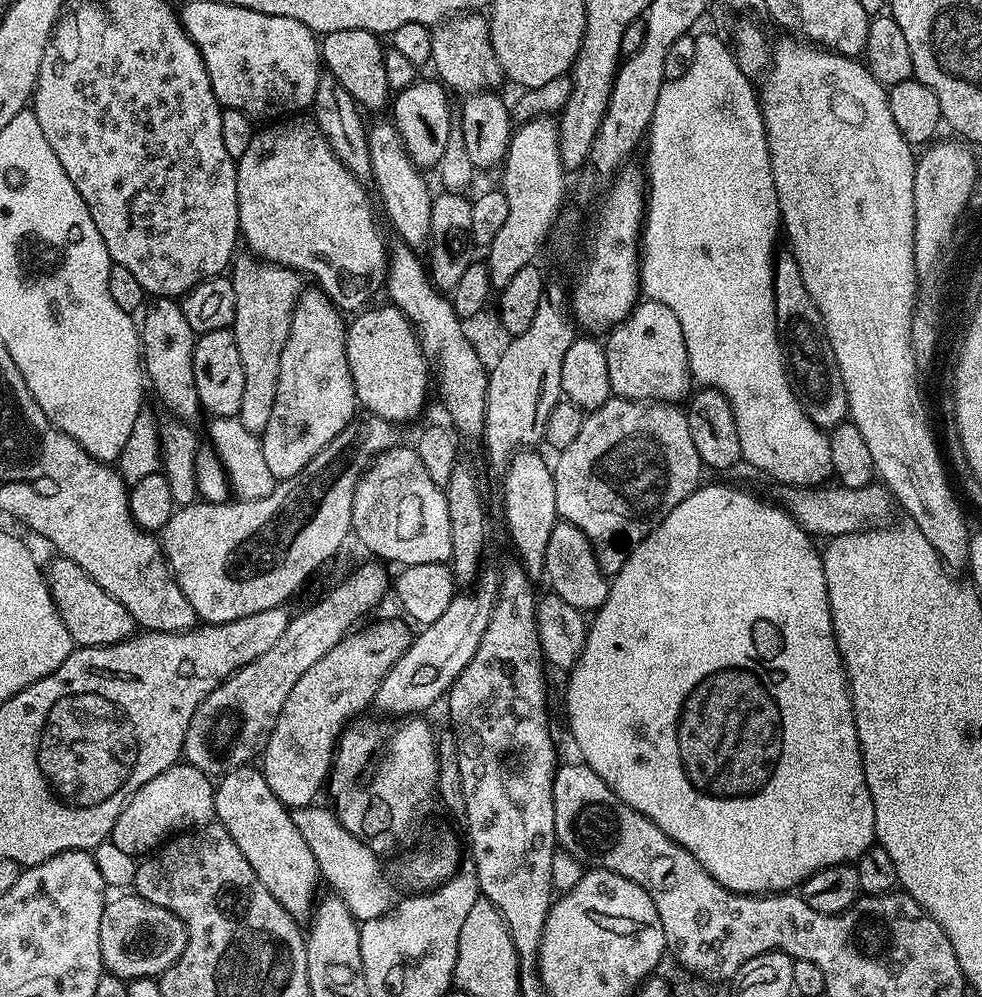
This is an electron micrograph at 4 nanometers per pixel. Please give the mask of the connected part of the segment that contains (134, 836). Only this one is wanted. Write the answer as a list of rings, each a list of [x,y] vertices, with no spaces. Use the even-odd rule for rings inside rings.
[[[178,762],[144,783],[115,820],[110,841],[136,858],[155,851],[175,834],[211,823],[216,813],[215,785],[205,774],[201,768]]]

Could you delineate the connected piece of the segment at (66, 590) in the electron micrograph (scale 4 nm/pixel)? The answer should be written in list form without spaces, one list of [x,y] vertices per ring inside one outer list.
[[[56,558],[49,568],[47,565],[46,579],[48,592],[52,595],[52,601],[66,630],[72,636],[73,645],[95,648],[97,644],[117,644],[121,638],[133,635],[134,621],[130,610],[126,610],[126,606],[122,606],[122,602],[118,602],[110,594],[106,594],[106,590],[102,590],[102,586],[98,586],[98,582],[94,582],[90,578],[90,574],[86,574],[86,570],[82,570],[82,566],[63,558]]]

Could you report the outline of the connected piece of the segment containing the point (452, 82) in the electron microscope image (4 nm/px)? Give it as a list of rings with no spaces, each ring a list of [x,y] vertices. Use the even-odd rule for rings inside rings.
[[[456,14],[445,19],[432,33],[430,64],[431,67],[436,67],[435,75],[453,93],[456,91],[460,92],[459,94],[471,94],[499,89],[502,73],[498,58],[494,54],[494,46],[490,42],[487,15]]]

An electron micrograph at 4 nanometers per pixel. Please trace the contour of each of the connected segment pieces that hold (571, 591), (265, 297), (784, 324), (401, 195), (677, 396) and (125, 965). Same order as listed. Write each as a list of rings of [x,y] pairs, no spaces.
[[[558,522],[550,530],[550,542],[546,542],[544,551],[543,575],[548,576],[551,591],[562,602],[570,602],[570,606],[588,614],[601,608],[608,597],[609,577],[598,566],[592,543],[578,530],[578,526],[567,522]]]
[[[251,254],[243,255],[237,255],[230,268],[230,279],[234,286],[234,322],[231,330],[238,342],[242,374],[246,378],[238,418],[246,430],[263,434],[266,422],[270,422],[270,410],[274,410],[274,398],[278,394],[280,355],[290,334],[292,312],[300,300],[302,276],[281,264],[270,264]]]
[[[791,254],[777,255],[772,270],[772,289],[774,290],[774,314],[776,315],[776,335],[786,353],[786,364],[798,393],[804,413],[821,430],[831,430],[843,423],[848,416],[848,395],[834,358],[834,350],[828,341],[826,326],[806,282],[802,282],[802,270]]]
[[[385,122],[368,132],[368,149],[372,167],[370,180],[371,183],[376,183],[376,190],[384,203],[384,212],[388,215],[393,230],[400,235],[397,237],[403,243],[417,250],[423,249],[429,243],[430,214],[434,199],[434,192],[428,189],[428,184],[424,181],[425,173],[408,157],[402,138],[391,123]]]
[[[647,298],[641,299],[632,313],[607,333],[603,346],[606,370],[610,370],[610,386],[619,399],[680,402],[693,391],[686,338],[682,338],[682,326],[670,306],[662,306],[662,302]]]
[[[116,894],[102,910],[100,953],[105,969],[121,980],[137,980],[143,976],[159,977],[186,950],[188,931],[173,912],[154,906],[135,894]]]

